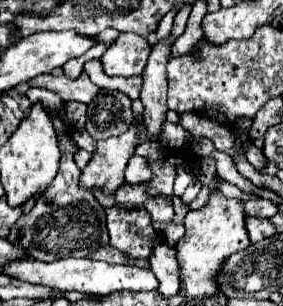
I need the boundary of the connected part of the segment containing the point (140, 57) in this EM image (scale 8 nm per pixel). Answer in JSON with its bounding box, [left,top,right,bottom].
[101,33,151,77]

